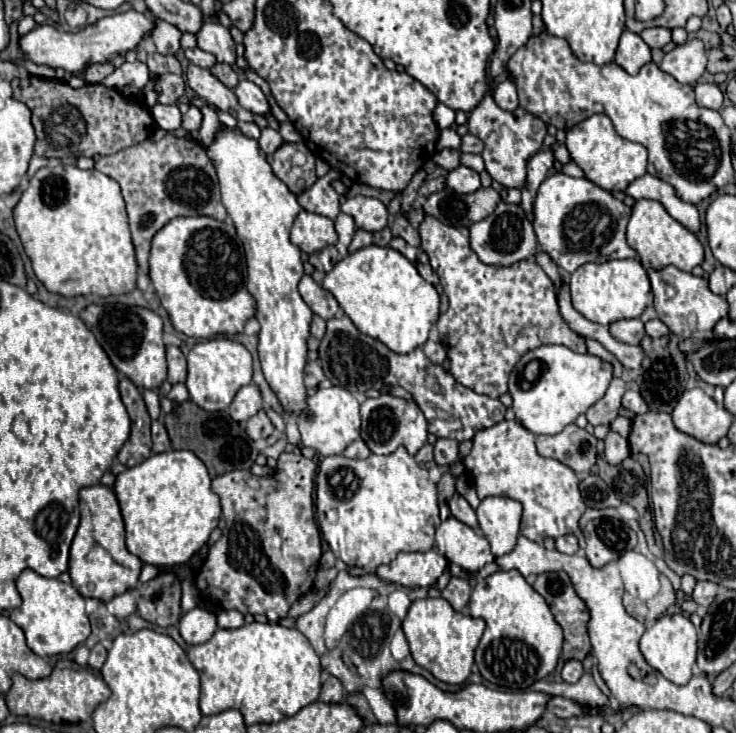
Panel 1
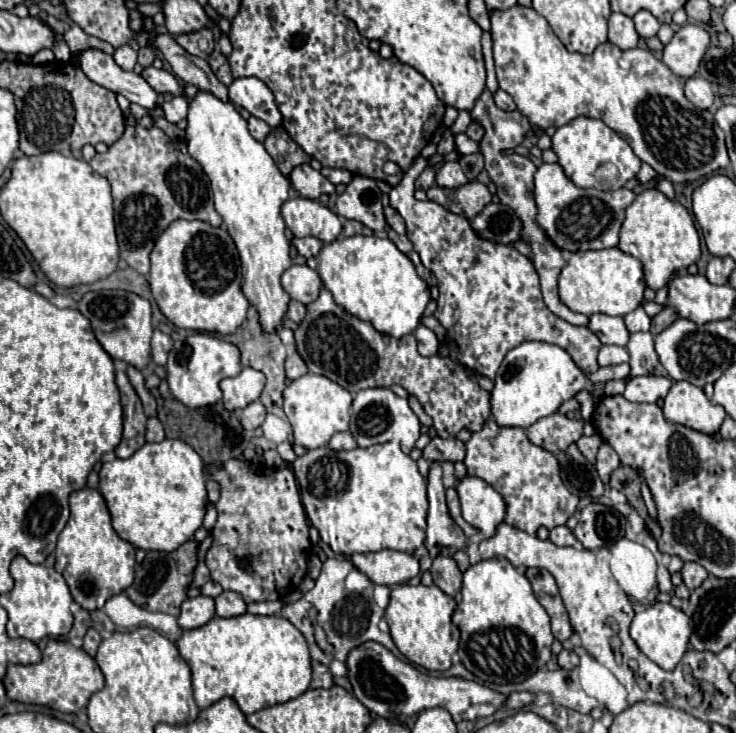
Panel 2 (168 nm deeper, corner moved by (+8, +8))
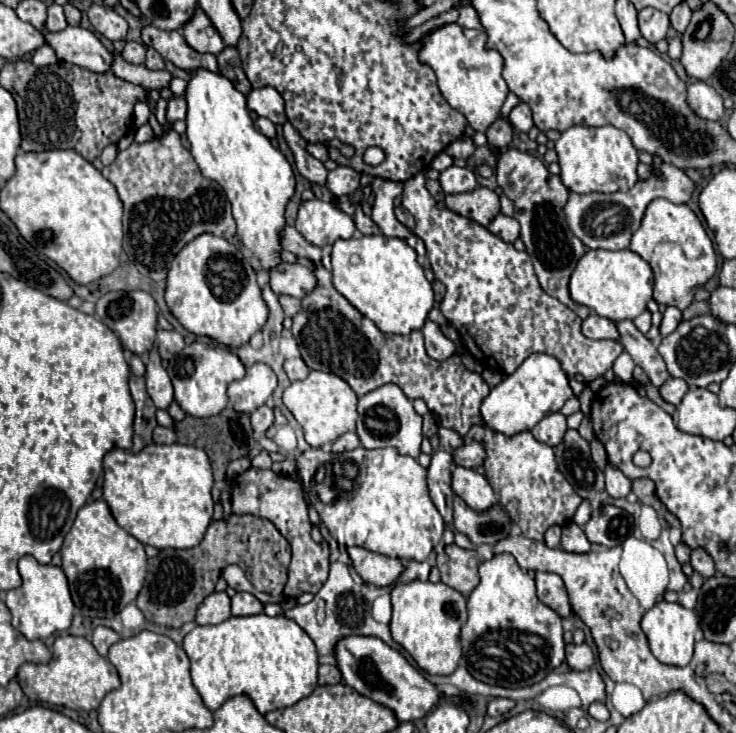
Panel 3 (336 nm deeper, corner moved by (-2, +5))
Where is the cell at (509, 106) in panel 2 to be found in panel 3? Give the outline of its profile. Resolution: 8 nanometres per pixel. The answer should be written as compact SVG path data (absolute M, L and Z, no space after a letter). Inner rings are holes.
M518 104L512 112L510 112L510 122L512 122L512 126L516 128L516 132L524 132L524 134L528 134L530 132L530 128L534 126L534 122L532 122L532 110L530 110L530 106L528 104Z

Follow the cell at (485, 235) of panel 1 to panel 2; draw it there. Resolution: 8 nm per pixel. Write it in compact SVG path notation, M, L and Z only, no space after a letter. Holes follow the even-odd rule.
M502 203L486 205L474 219L470 219L470 225L478 237L492 243L514 245L522 239L522 221L512 207Z

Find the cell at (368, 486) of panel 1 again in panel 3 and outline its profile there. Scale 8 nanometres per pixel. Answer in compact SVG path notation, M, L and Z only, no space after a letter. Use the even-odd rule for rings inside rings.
M358 446L356 450L336 454L320 448L310 448L298 458L282 462L280 474L296 472L308 502L318 510L322 524L330 530L337 542L345 547L362 546L370 552L378 552L400 560L426 560L444 532L444 520L430 500L426 486L426 468L422 468L412 456L398 454L396 448L368 450Z

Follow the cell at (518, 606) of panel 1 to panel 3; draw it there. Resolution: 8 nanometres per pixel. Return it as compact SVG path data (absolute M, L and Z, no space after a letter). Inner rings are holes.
M494 554L494 558L480 564L480 584L468 596L468 622L460 634L462 658L476 680L502 688L522 688L544 680L564 662L562 634L562 618L538 600L534 578L520 570L512 554Z

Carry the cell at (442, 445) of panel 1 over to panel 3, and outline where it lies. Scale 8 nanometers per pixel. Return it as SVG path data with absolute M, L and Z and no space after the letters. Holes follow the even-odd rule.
M466 440L466 444L458 450L454 450L454 462L464 468L478 468L486 460L486 450L482 442L476 440Z

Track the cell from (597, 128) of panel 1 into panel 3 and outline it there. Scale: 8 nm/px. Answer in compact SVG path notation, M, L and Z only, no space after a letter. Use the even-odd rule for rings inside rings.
M572 126L562 132L556 142L558 164L560 164L560 178L562 184L578 194L590 192L626 192L630 190L636 180L636 166L638 166L638 152L624 130L614 126L590 128L590 126Z

